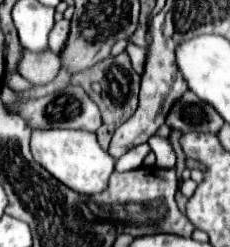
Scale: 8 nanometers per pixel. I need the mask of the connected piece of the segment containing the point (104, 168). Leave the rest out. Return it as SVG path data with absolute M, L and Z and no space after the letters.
M32 130L30 150L42 168L78 194L102 192L114 172L114 158L100 148L96 134L86 130Z

